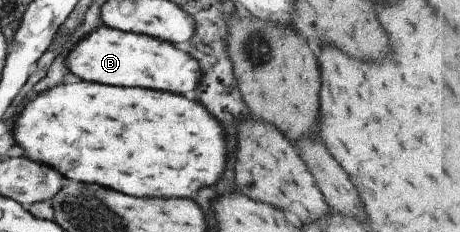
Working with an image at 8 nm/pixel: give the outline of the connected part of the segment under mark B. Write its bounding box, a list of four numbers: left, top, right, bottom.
[65,26,203,95]

